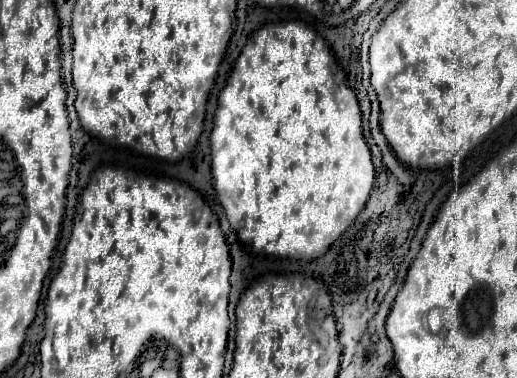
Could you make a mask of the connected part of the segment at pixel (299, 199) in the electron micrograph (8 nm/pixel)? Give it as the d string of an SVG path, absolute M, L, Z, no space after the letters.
M277 22L277 24L265 24L259 30L255 30L239 54L225 88L219 92L217 110L213 116L213 132L209 136L211 144L211 174L213 174L213 186L217 190L217 196L227 212L227 220L231 228L239 234L239 238L253 246L257 252L281 256L281 258L317 258L329 250L329 246L347 230L347 226L355 220L355 216L363 210L369 192L373 188L373 164L371 164L371 152L365 142L363 130L361 130L361 110L359 102L353 94L353 90L347 86L347 78L333 54L329 52L325 40L311 28L299 22Z

